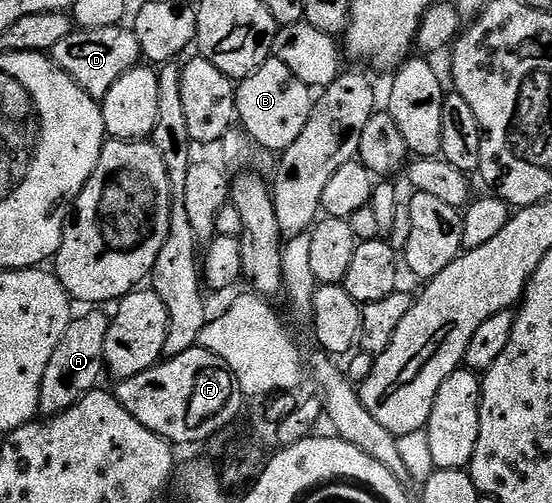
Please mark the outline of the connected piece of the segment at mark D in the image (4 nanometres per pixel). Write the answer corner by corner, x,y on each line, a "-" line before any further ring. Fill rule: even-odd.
121,24
110,28
73,29
72,34
66,36
66,40
54,44
50,57
91,98
103,100
106,92
114,88
114,80
118,80
118,76
122,76
127,70
134,69
142,58
135,29
128,27
127,30
126,27
127,25

